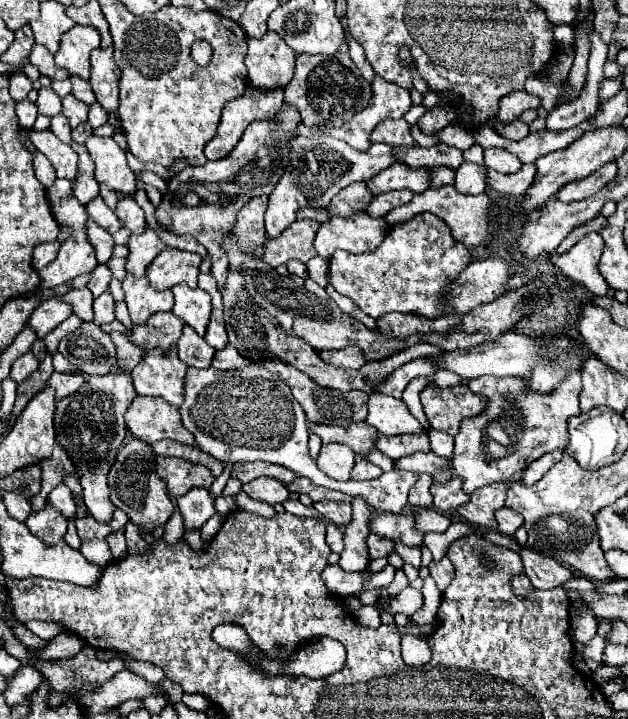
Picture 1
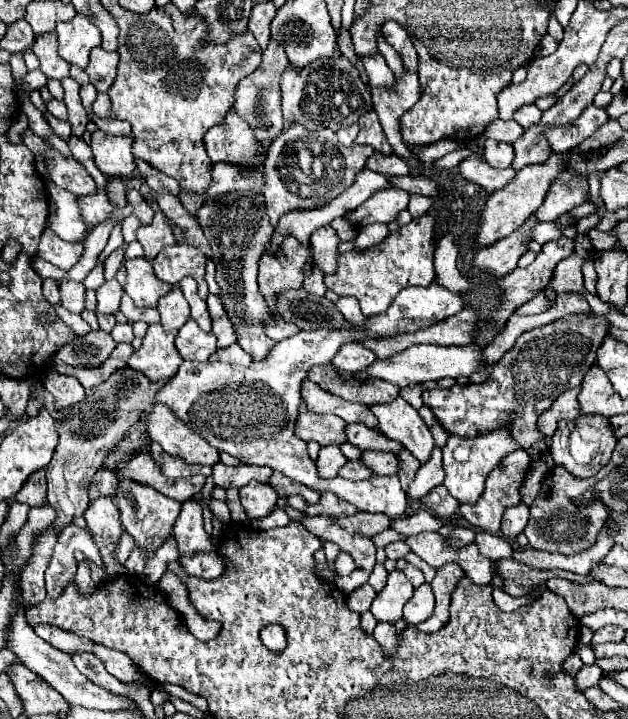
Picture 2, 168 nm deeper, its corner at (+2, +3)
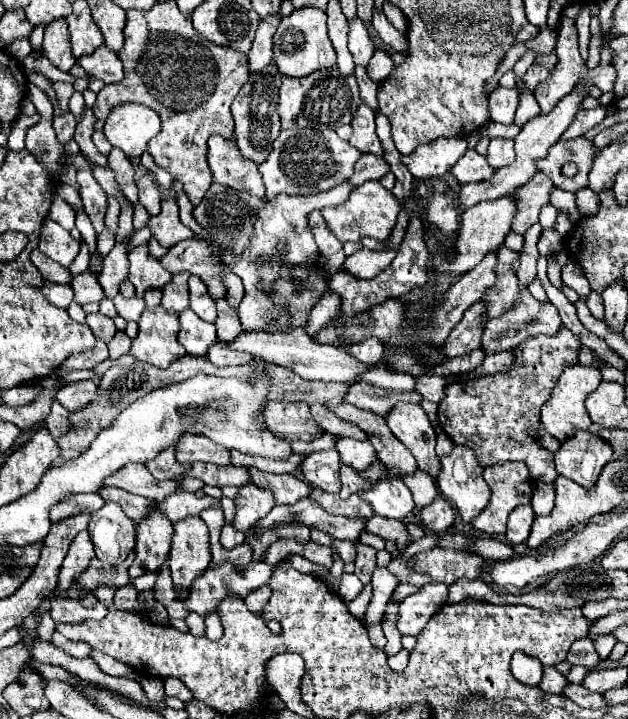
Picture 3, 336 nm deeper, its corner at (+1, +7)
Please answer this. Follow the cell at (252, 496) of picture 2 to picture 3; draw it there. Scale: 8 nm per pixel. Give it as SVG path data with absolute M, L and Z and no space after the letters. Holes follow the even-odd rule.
M243 485L239 487L239 493L235 497L235 519L233 519L233 527L237 531L247 531L249 527L253 527L255 521L259 521L259 517L267 515L273 509L275 501L271 497L271 493L263 491L263 489L255 489L255 485Z

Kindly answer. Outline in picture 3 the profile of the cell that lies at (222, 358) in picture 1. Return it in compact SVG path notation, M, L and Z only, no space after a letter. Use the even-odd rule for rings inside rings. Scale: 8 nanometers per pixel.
M217 341L215 345L211 345L207 359L217 365L217 367L227 367L227 365L245 365L249 363L253 357L249 353L241 353L241 351L233 351L227 347L227 343Z

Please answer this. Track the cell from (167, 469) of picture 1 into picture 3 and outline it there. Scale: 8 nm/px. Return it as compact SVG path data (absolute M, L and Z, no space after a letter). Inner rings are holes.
M125 465L119 473L113 473L103 481L105 487L119 487L135 495L143 495L151 501L163 501L175 491L199 491L203 485L199 481L183 481L183 485L175 485L175 481L159 481L155 479L145 465Z

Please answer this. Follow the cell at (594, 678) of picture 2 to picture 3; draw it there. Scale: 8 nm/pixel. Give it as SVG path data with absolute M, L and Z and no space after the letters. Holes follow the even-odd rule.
M545 667L543 679L541 679L541 683L537 687L543 689L545 693L561 693L565 683L567 683L567 679L555 667Z

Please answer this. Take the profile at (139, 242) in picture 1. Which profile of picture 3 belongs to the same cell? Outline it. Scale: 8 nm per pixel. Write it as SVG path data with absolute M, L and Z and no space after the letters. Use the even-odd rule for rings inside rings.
M175 197L163 199L161 213L157 217L151 217L149 219L149 229L151 229L153 237L161 245L165 245L165 247L173 247L179 241L185 241L185 239L195 237L195 233L191 233L191 229L187 229L187 227L181 225L179 207L177 207Z

